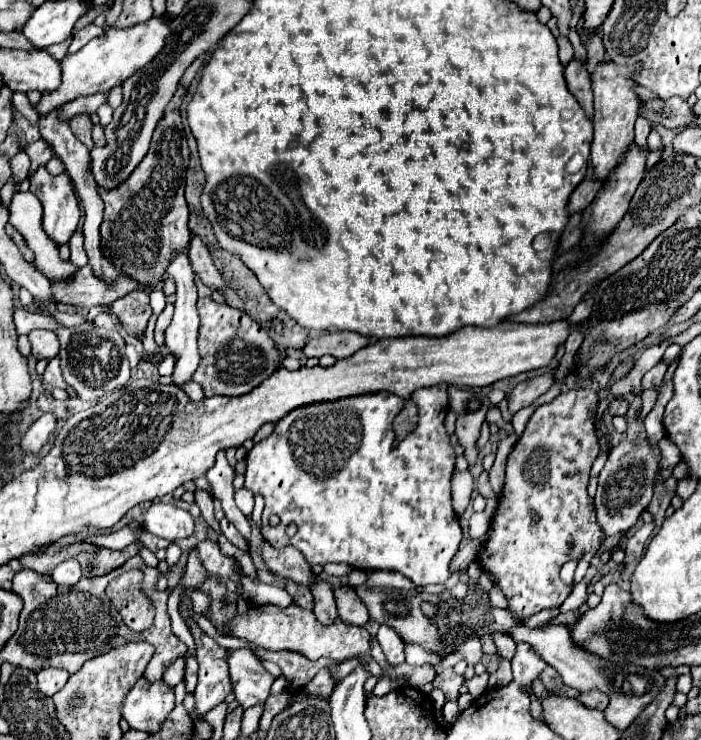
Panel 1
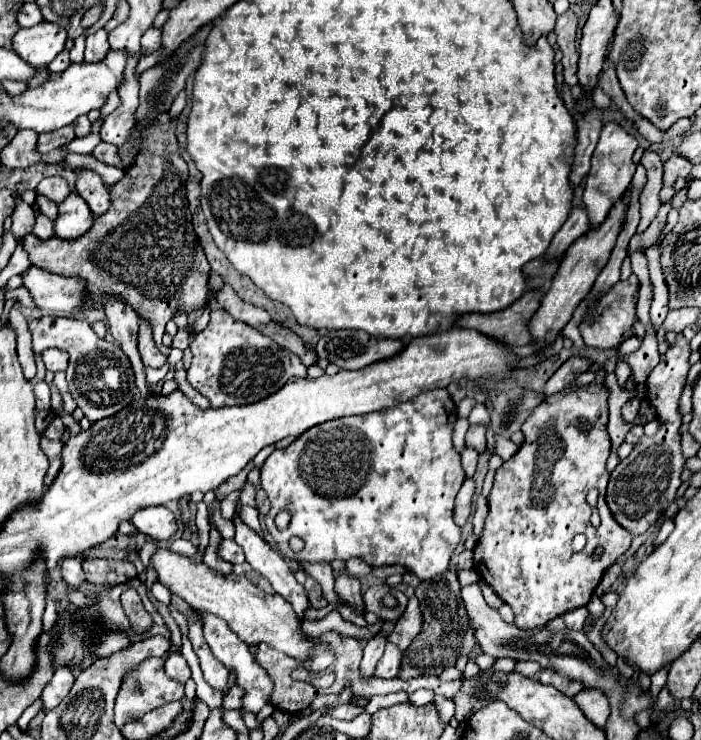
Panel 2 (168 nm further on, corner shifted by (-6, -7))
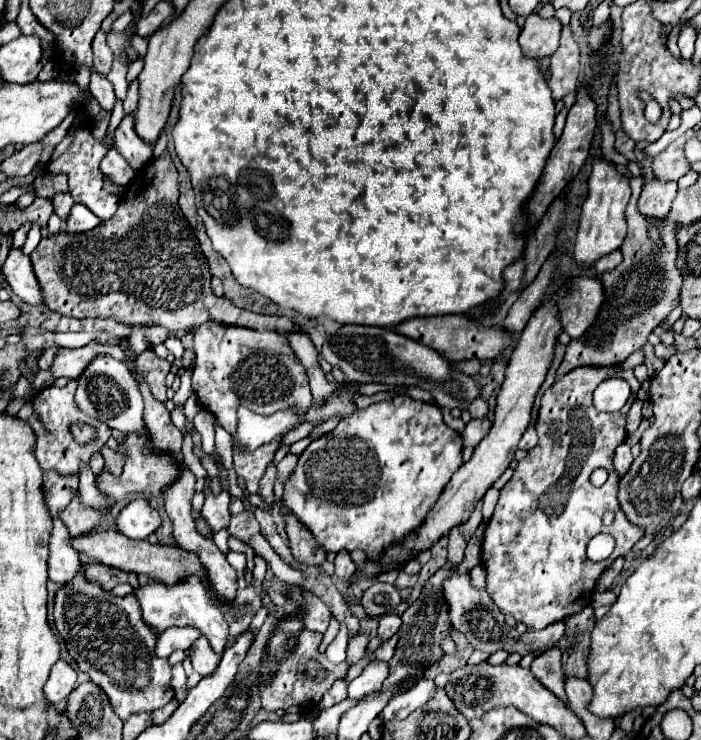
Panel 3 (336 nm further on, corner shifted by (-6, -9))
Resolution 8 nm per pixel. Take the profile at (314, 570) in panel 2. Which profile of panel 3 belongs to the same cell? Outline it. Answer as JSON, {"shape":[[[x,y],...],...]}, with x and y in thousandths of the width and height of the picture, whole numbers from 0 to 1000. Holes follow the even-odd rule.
{"shape":[[[418,699],[409,707],[409,726],[415,747],[429,764],[455,766],[464,758],[464,745],[452,736],[447,723],[441,723],[441,718],[435,718],[435,712],[427,709]]]}

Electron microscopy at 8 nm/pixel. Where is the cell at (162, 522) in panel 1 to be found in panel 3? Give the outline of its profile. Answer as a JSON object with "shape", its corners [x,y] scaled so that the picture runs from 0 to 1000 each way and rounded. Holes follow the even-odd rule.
{"shape":[[[193,674],[173,688],[164,707],[175,723],[187,728],[210,728],[230,712],[233,704],[230,696],[207,674]]]}

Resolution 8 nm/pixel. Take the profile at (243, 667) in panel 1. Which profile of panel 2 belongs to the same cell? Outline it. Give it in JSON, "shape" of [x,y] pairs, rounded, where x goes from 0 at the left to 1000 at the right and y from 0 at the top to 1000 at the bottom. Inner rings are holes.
{"shape":[[[278,826],[284,839],[290,842],[290,858],[295,869],[304,869],[304,880],[307,888],[324,901],[324,904],[335,904],[338,907],[338,926],[347,928],[350,942],[347,942],[347,955],[358,964],[369,964],[381,950],[384,950],[384,936],[389,934],[389,920],[384,918],[384,912],[378,909],[378,904],[369,901],[369,896],[361,891],[355,872],[350,872],[324,845],[324,839],[318,836],[307,836],[307,831],[295,828],[295,826]]]}

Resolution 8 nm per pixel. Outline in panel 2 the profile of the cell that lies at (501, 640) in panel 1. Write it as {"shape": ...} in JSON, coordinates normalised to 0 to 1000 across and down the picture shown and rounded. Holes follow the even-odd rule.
{"shape":[[[740,893],[738,901],[735,901],[735,907],[740,907],[740,909],[749,912],[749,915],[763,915],[763,912],[772,907],[772,899],[763,899],[760,893],[755,893],[755,896]]]}

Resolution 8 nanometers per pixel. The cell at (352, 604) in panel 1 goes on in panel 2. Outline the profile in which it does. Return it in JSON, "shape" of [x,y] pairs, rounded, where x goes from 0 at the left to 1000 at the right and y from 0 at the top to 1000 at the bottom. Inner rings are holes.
{"shape":[[[486,774],[478,780],[478,801],[495,809],[504,818],[504,826],[518,831],[518,809],[515,809],[515,791],[509,780],[501,780],[495,774]]]}

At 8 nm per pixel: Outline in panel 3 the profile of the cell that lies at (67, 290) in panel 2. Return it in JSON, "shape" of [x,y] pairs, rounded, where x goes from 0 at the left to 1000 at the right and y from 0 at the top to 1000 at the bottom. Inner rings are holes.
{"shape":[[[16,336],[13,347],[4,358],[4,369],[7,369],[10,382],[16,385],[16,391],[24,401],[30,401],[44,415],[61,412],[58,385],[53,382],[53,374],[47,372],[41,345],[33,345],[27,336]]]}

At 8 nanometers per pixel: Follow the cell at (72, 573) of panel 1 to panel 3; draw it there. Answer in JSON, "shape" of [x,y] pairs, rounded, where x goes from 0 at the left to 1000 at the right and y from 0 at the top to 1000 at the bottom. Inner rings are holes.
{"shape":[[[78,701],[70,734],[70,782],[84,791],[93,791],[98,788],[98,782],[104,782],[113,766],[113,747],[104,745],[98,734],[98,718],[84,701]]]}

